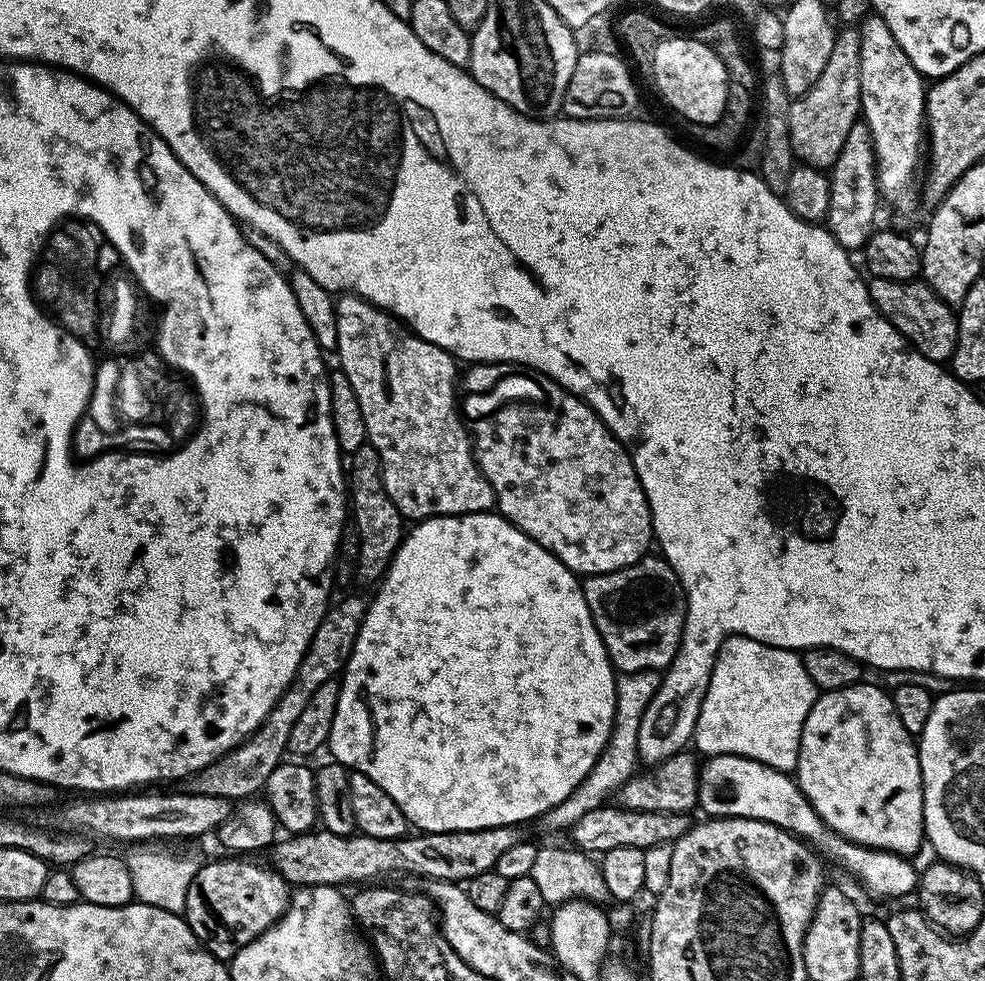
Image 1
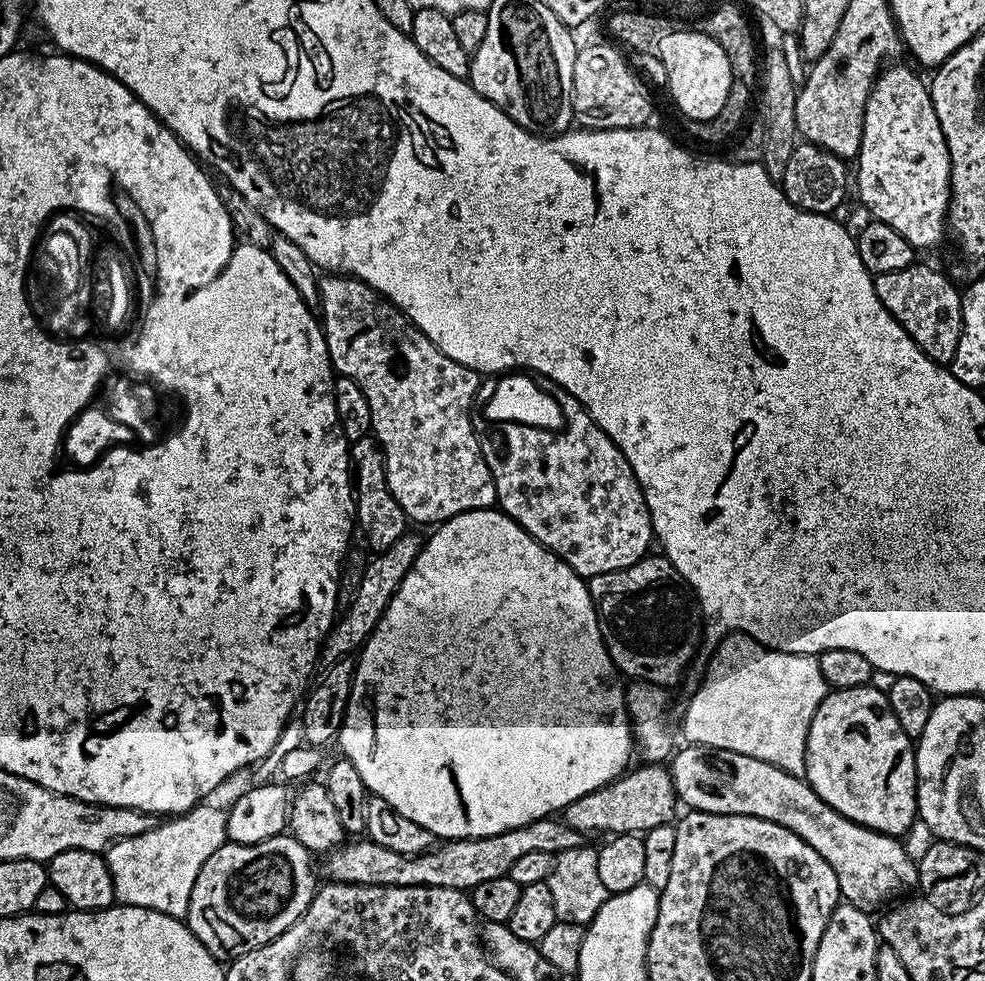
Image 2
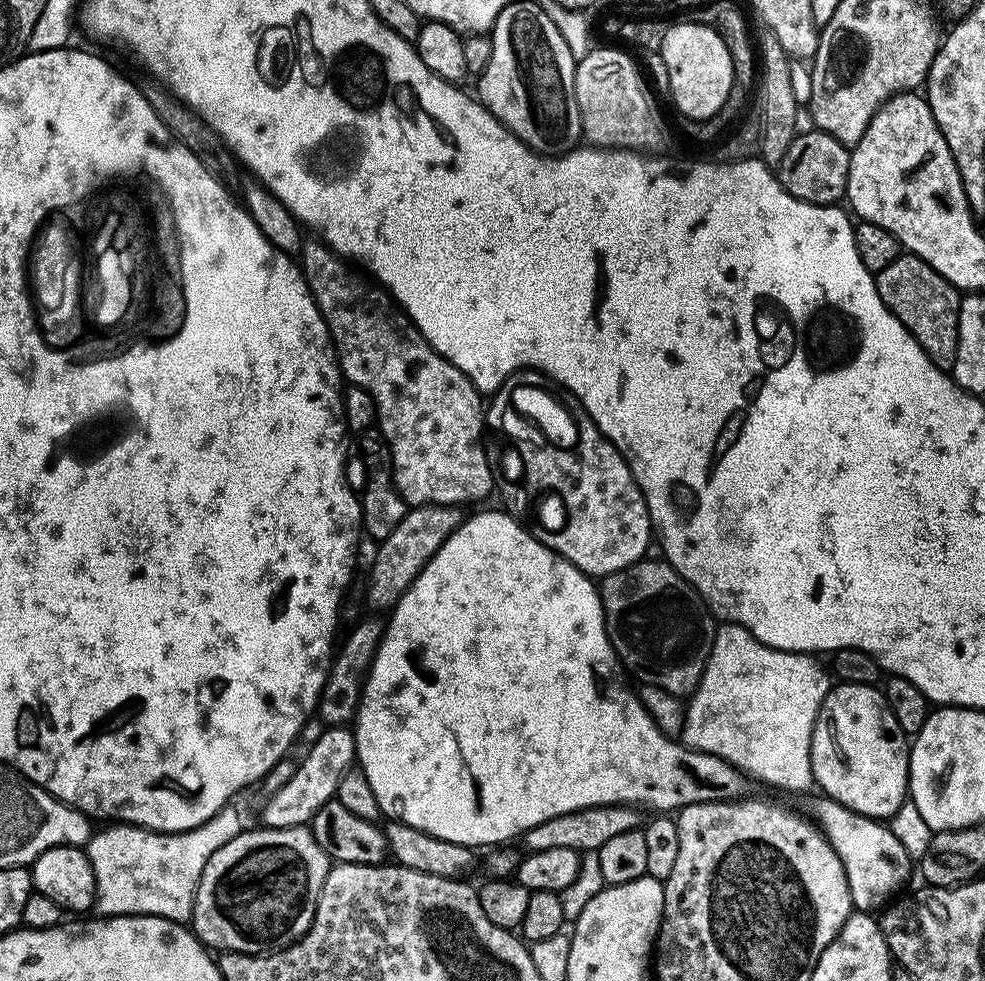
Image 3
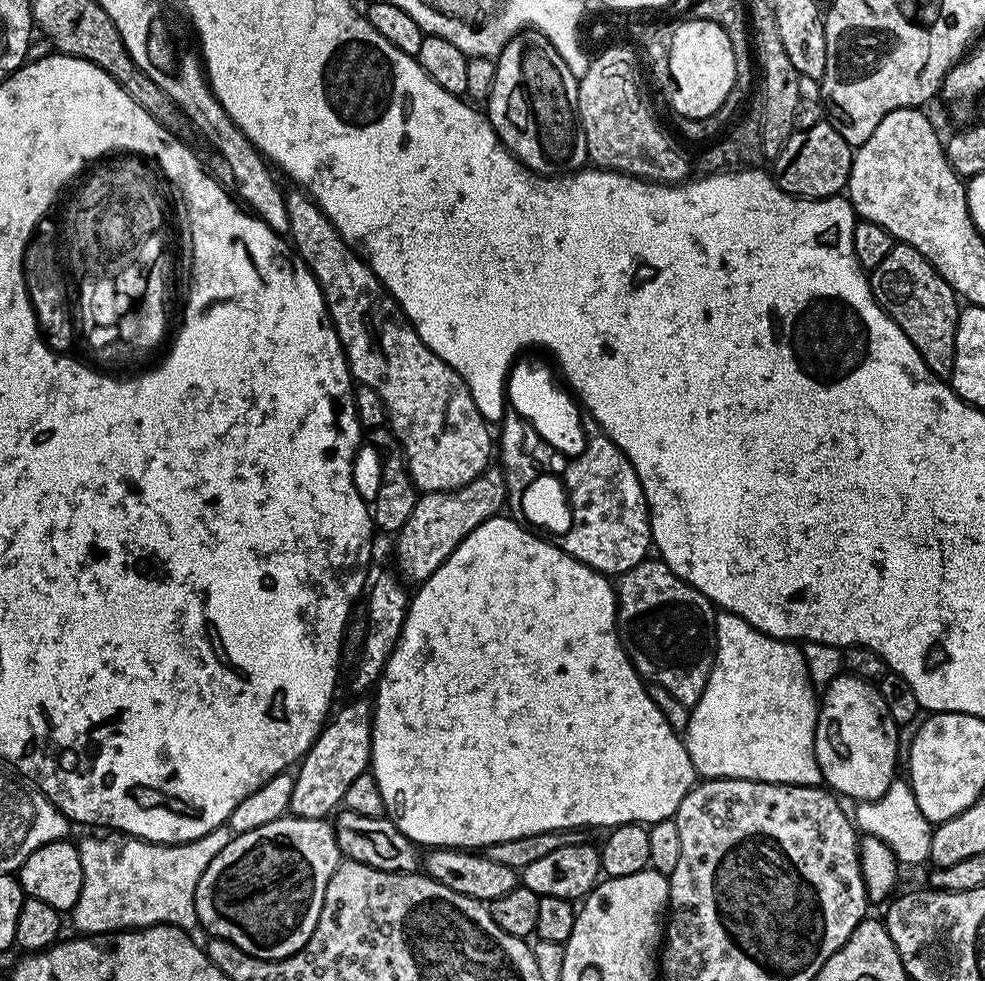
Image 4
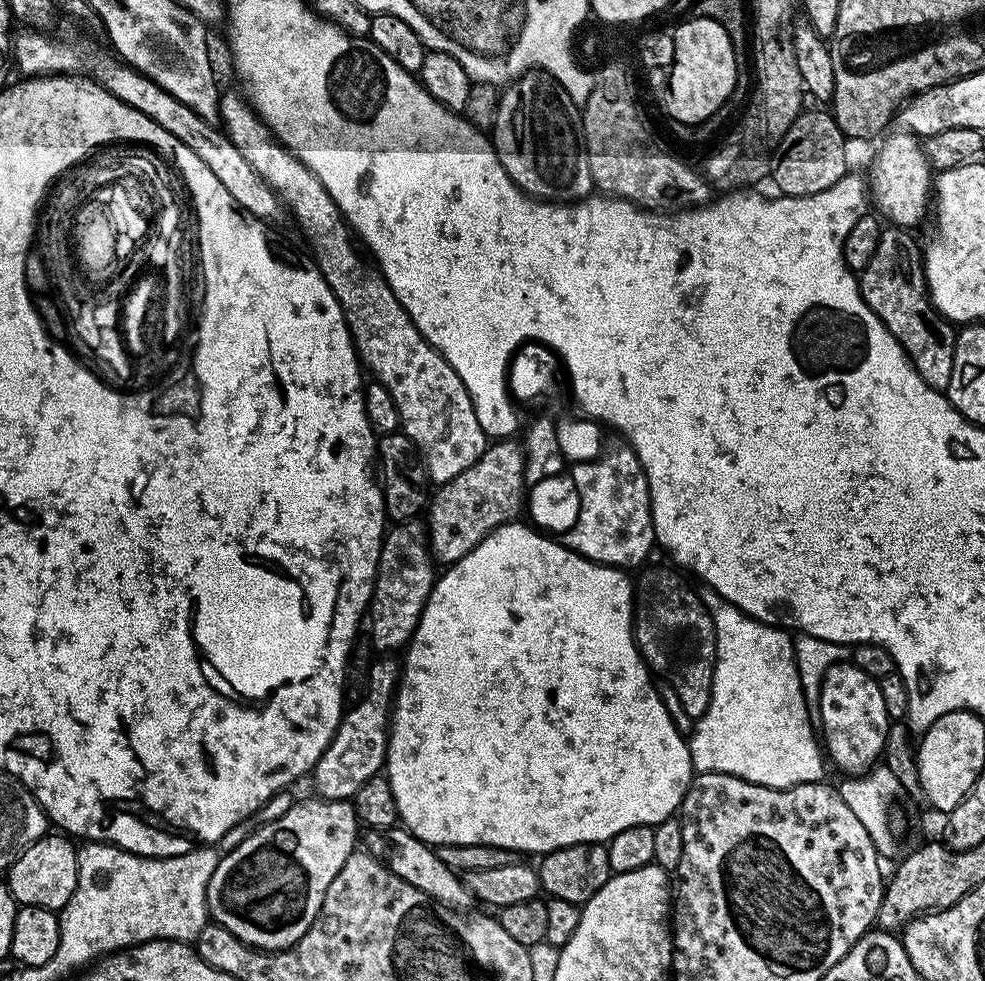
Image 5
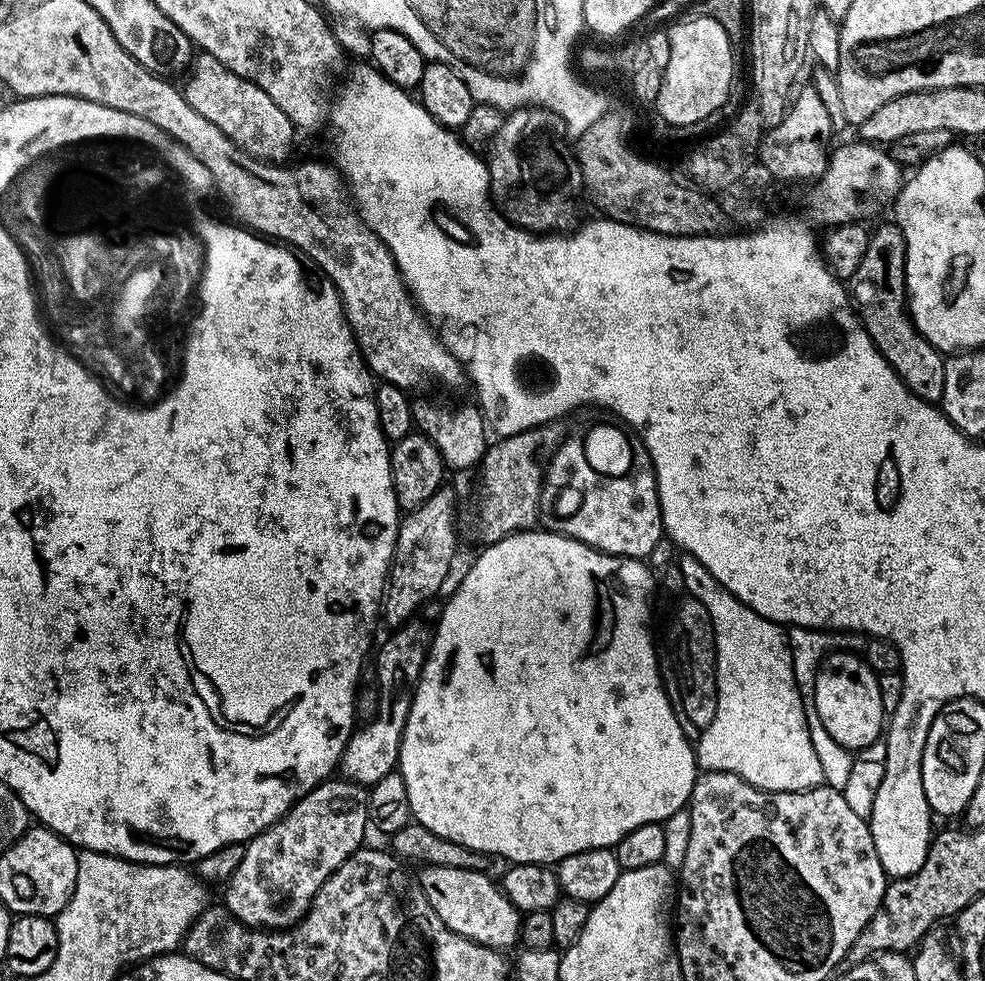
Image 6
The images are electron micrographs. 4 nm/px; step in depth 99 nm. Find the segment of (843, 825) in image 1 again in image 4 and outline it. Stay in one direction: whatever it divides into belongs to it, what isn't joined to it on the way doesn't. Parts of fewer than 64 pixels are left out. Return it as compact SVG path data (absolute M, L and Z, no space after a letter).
M847 674L836 676L828 687L823 689L816 713L816 761L820 767L823 783L833 793L841 797L849 796L853 802L882 798L898 776L896 759L899 756L901 759L902 756L900 732L901 729L894 722L894 718L890 718L890 710L886 710L886 702L882 702L879 687L873 681Z

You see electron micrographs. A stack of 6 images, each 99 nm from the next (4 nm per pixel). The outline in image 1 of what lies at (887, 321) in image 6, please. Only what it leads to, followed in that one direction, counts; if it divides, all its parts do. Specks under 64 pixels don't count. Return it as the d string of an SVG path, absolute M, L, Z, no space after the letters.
M871 277L867 281L868 293L874 305L908 340L909 345L926 358L937 362L951 361L958 342L957 313L953 305L946 303L923 279L898 282L890 278Z

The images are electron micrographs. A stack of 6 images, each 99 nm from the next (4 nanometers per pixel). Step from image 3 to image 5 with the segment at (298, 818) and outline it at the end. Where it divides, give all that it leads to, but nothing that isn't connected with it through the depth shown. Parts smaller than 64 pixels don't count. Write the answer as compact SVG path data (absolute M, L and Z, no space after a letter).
M376 658L368 668L368 685L364 697L345 711L338 730L318 758L310 773L316 783L317 797L326 800L352 800L370 778L381 775L388 758L388 729L392 718L392 702L396 698L396 685L400 683L401 661L396 658Z

